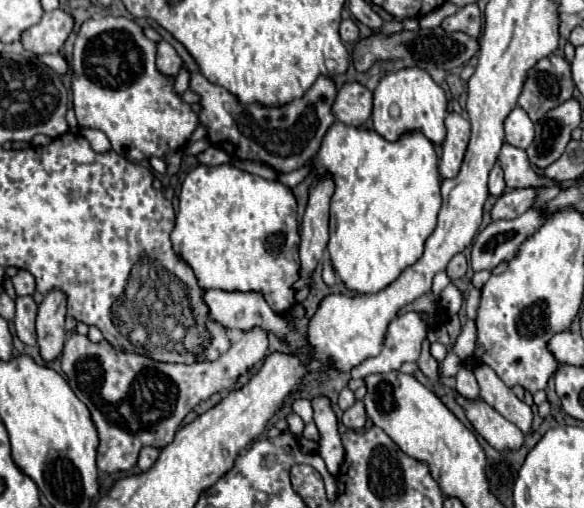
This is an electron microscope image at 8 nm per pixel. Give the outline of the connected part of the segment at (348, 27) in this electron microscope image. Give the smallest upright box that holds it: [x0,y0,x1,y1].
[341,19,359,43]

